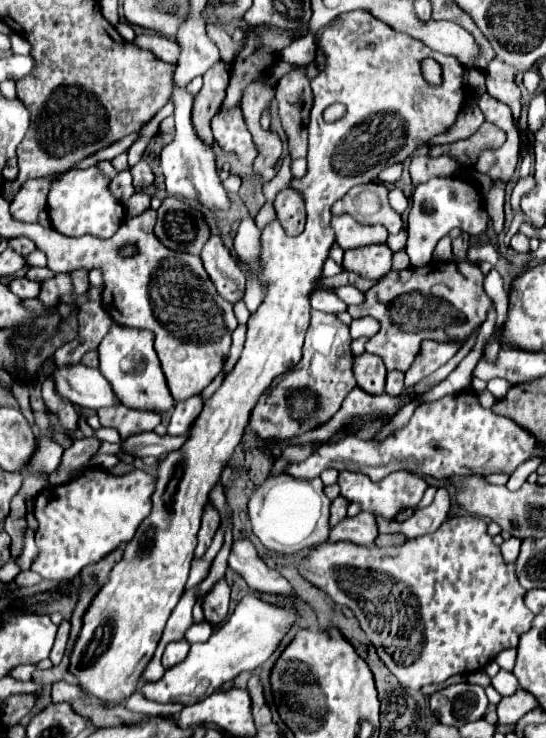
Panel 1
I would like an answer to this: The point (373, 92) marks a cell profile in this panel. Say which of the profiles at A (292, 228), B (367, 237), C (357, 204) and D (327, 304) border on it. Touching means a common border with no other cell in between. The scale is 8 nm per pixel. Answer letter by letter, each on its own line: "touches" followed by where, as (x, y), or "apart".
A: touches (304, 215)
B: touches (331, 229)
C: touches (348, 191)
D: touches (311, 296)

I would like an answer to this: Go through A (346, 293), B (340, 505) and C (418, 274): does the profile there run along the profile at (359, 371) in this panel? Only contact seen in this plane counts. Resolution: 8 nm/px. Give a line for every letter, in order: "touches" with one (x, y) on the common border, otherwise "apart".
A: apart
B: apart
C: touches (379, 357)

